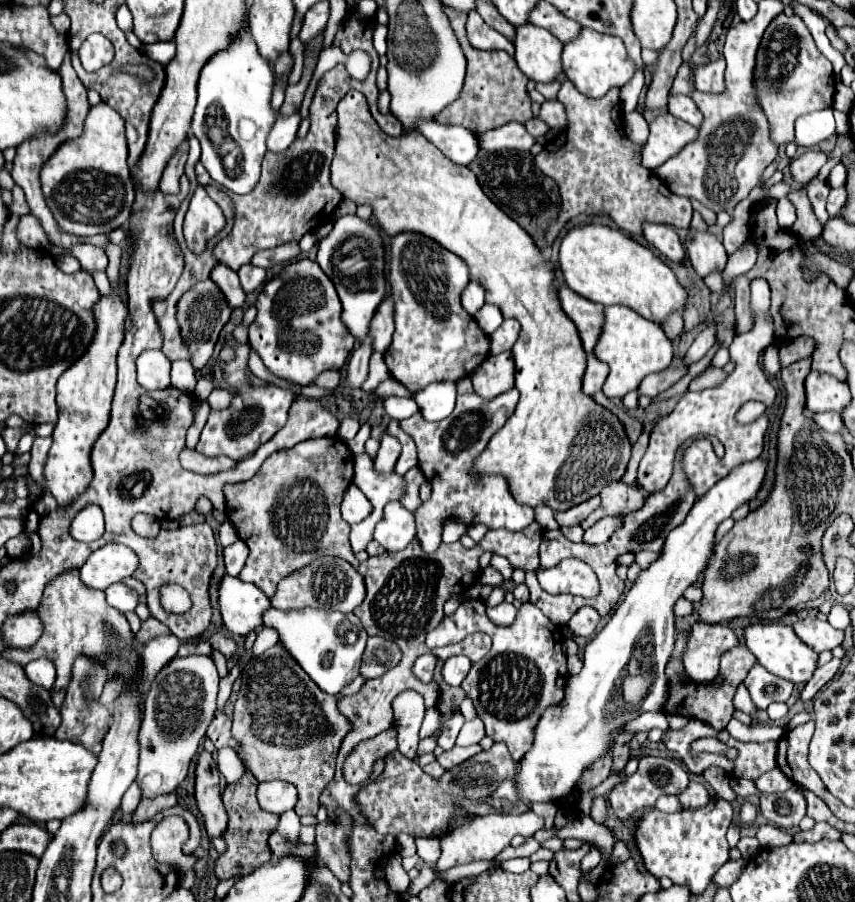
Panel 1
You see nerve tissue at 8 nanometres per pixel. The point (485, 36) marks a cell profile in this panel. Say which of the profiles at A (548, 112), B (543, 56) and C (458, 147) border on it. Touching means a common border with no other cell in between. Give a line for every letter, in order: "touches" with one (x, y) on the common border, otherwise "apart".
A: apart
B: touches (514, 49)
C: apart

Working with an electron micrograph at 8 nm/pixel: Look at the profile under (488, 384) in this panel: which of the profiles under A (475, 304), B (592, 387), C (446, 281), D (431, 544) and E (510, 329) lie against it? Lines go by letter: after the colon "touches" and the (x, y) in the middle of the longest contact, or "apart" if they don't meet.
A: apart
B: apart
C: touches (478, 365)
D: touches (493, 396)
E: touches (500, 353)

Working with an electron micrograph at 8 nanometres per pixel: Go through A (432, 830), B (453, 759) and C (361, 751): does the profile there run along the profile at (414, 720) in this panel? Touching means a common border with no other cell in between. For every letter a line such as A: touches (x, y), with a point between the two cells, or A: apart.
A: touches (404, 755)
B: apart
C: touches (396, 737)

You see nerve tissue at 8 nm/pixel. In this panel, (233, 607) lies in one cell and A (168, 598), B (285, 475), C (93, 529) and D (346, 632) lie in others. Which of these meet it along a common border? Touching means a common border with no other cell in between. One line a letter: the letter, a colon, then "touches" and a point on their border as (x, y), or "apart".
A: apart
B: touches (254, 586)
C: apart
D: touches (264, 615)

